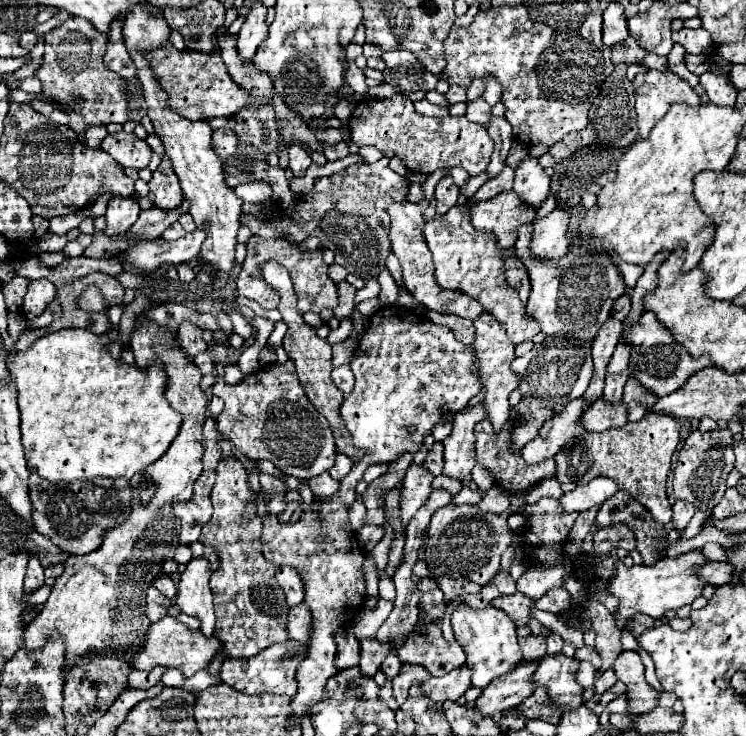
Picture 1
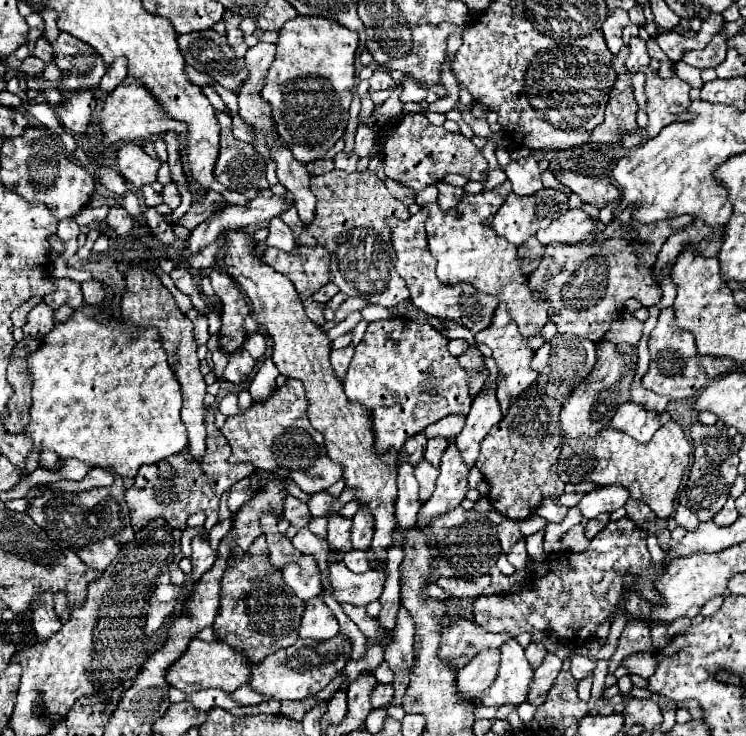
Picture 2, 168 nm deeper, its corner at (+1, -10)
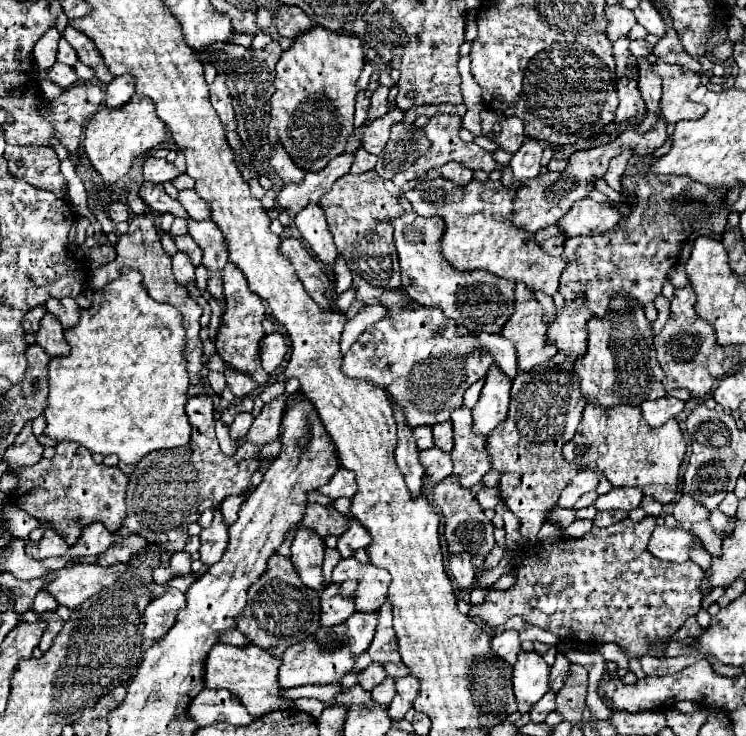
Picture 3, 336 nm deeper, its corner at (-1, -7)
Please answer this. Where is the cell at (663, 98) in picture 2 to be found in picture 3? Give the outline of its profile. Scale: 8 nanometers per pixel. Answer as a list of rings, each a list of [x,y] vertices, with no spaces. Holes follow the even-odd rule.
[[[658,62],[654,70],[662,76],[660,116],[666,124],[676,124],[684,118],[700,118],[706,112],[706,106],[690,102],[688,98],[702,82],[700,74],[664,62]]]

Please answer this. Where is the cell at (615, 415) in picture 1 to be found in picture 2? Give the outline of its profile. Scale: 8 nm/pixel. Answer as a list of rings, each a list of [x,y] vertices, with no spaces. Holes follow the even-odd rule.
[[[624,403],[614,419],[610,421],[612,427],[616,427],[618,431],[626,431],[628,435],[632,435],[636,441],[640,443],[648,443],[650,437],[670,421],[670,413],[662,411],[650,411],[638,403]]]

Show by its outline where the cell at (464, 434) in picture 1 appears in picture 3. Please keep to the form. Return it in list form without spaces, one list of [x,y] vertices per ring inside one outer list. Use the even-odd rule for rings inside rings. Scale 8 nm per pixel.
[[[490,366],[490,372],[486,376],[486,384],[480,392],[478,404],[472,408],[472,430],[482,436],[490,436],[490,432],[504,422],[508,414],[508,402],[510,402],[510,378],[498,368]]]

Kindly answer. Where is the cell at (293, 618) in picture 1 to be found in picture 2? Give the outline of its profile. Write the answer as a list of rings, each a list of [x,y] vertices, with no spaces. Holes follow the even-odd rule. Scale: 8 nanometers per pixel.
[[[314,597],[306,601],[304,609],[304,619],[300,627],[300,637],[310,637],[310,639],[330,639],[340,631],[338,619],[334,613],[326,607],[322,597]]]

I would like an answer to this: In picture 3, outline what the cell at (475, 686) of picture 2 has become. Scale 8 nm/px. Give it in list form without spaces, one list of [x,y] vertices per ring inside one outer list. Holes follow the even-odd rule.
[[[504,630],[502,634],[494,636],[494,638],[490,640],[490,646],[492,646],[494,654],[496,654],[500,660],[508,662],[508,664],[514,664],[516,654],[522,650],[516,630]]]

